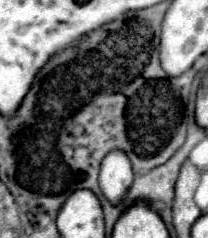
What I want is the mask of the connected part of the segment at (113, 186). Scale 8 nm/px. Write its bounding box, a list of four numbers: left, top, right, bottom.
[99,150,133,206]

